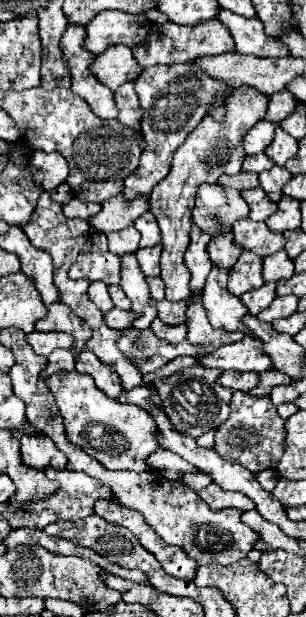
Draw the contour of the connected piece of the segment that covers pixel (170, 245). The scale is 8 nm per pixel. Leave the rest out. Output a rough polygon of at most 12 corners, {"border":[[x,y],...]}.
{"border":[[238,88],[174,152],[150,194],[166,300],[192,296],[184,264],[198,186],[240,172],[268,96]]}

